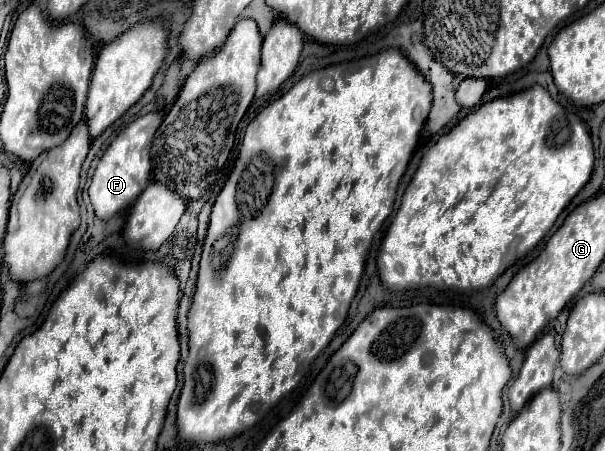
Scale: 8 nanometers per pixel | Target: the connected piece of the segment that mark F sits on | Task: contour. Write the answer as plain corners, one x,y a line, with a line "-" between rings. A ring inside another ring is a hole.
147,113
127,125
107,147
103,157
99,159
91,185
89,185
89,199
95,207
95,215
99,219
111,219
121,209
127,209
135,203
139,193
151,183
151,141
155,131
163,121
161,113

